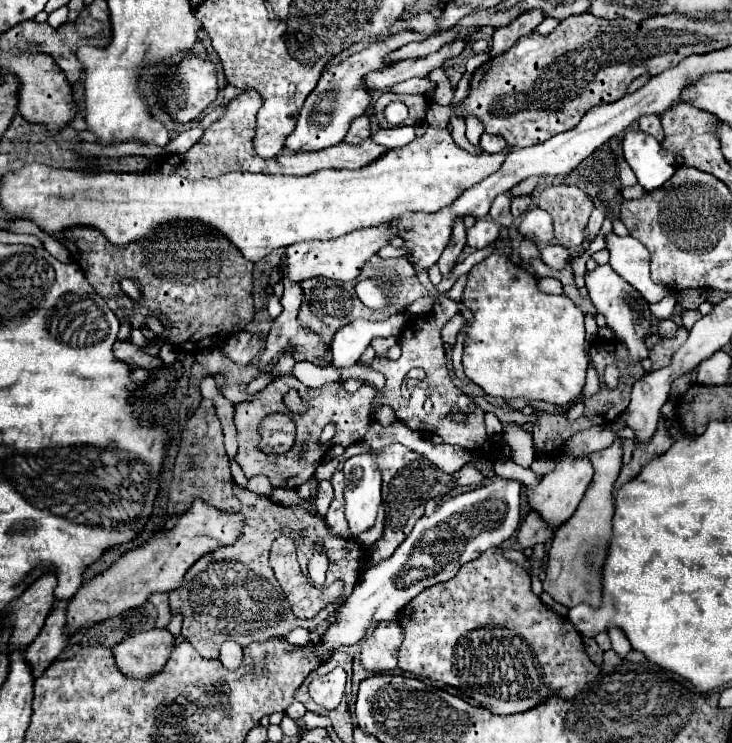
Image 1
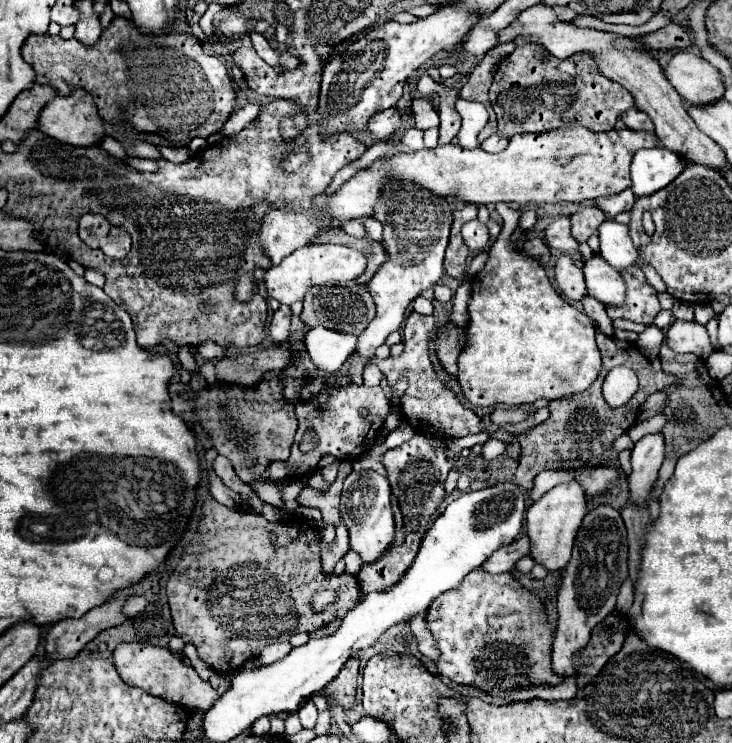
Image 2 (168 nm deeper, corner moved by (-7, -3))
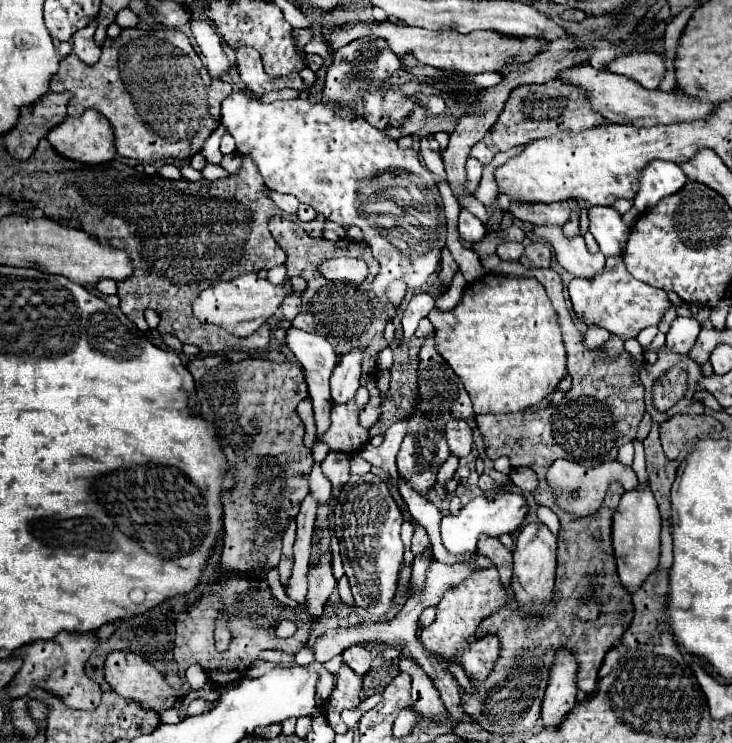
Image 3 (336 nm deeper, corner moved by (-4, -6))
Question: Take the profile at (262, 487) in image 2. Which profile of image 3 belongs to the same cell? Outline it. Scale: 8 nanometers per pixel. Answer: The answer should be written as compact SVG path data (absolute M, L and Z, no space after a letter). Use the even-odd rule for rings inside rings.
M289 521L287 531L283 535L283 557L293 559L293 543L295 543L295 523Z

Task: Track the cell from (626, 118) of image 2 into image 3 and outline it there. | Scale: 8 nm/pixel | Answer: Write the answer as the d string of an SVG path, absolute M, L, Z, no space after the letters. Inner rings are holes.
M589 63L569 67L569 69L561 71L561 75L557 75L557 79L561 79L563 83L573 83L573 85L581 87L585 91L587 99L591 101L593 111L597 111L611 123L621 123L621 125L651 127L651 125L659 125L659 123L671 125L671 123L683 123L683 121L697 121L697 119L709 117L715 107L711 103L703 103L703 101L697 101L697 99L691 99L685 95L677 97L675 93L649 91L629 77L615 75L609 71L597 71L595 67L589 67Z

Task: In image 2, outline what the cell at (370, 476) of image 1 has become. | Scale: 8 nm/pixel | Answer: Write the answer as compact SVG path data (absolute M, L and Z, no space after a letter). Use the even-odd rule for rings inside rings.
M374 470L352 472L344 480L340 516L346 520L350 532L350 548L362 556L362 562L378 560L394 540L394 516L390 510L388 478Z

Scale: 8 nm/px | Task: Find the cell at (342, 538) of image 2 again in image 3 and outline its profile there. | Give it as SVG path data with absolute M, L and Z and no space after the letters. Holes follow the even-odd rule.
M319 555L319 565L309 569L309 593L305 601L307 615L317 621L325 615L325 605L329 595L335 591L337 581L331 573L331 557L329 555Z

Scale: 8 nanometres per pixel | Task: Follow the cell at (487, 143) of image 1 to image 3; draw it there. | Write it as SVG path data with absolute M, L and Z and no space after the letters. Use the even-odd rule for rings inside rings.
M483 141L475 143L475 145L471 147L471 153L469 153L469 157L475 157L475 159L477 159L477 161L481 161L483 165L491 163L493 155L495 155L495 151L493 151L493 149L489 149L489 147L487 147Z

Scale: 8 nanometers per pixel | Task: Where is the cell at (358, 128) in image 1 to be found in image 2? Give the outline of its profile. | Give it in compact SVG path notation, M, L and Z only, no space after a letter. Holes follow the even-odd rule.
M388 108L388 110L382 110L382 112L376 112L370 120L368 120L368 134L374 138L374 140L386 140L390 138L400 126L402 126L402 114L396 110L396 108Z

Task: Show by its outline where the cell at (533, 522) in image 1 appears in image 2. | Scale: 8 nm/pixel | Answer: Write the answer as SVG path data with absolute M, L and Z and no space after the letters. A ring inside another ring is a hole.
M524 534L522 538L514 540L512 544L500 548L498 552L494 552L484 564L482 568L490 574L502 574L502 572L510 572L510 568L514 568L514 564L526 556L530 552L530 540L528 536Z

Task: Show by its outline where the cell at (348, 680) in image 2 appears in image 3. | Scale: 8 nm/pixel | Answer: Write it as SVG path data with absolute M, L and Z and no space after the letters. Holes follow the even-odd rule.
M353 645L353 647L349 647L349 649L343 653L343 657L345 657L345 663L347 663L355 673L359 673L359 675L365 675L365 673L369 671L371 663L373 663L371 653L369 653L363 645Z

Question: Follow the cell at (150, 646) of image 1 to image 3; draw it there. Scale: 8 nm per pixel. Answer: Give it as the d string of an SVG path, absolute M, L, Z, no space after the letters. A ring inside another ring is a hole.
M113 651L107 655L107 659L105 659L105 681L109 683L109 687L117 695L121 695L125 699L133 699L135 703L139 703L147 711L163 713L167 709L171 709L177 701L173 697L173 691L167 685L165 677L151 663L143 661L139 655L129 653L129 651Z

